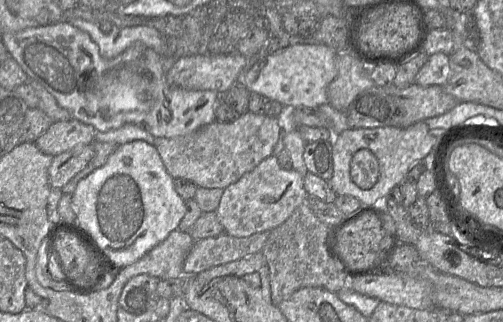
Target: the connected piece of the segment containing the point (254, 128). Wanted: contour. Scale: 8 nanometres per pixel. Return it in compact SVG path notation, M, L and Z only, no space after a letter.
M246 111L234 121L215 120L183 136L155 137L154 146L172 178L184 178L197 187L224 189L272 155L282 119Z

